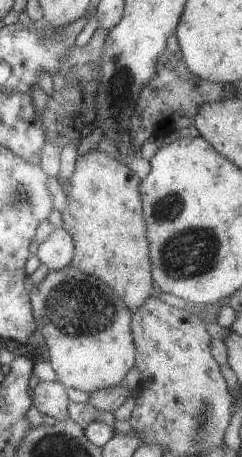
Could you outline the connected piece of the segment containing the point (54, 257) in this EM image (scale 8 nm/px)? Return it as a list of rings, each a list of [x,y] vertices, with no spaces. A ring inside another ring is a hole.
[[[63,227],[56,228],[38,245],[36,256],[49,270],[60,270],[72,262],[74,242]]]

